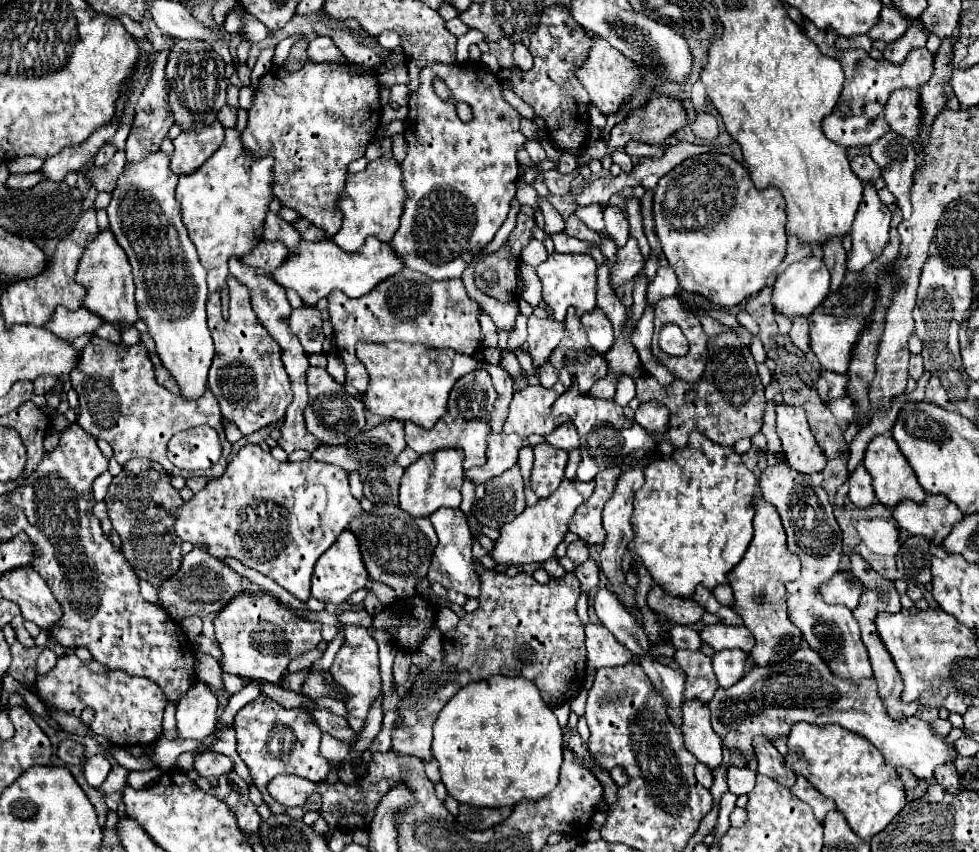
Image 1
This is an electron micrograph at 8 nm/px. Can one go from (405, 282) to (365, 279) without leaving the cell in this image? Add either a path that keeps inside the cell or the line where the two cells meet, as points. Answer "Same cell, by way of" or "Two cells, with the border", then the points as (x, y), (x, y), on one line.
Two cells, with the border (329, 295), (332, 291), (338, 290), (352, 299), (363, 297), (372, 291), (378, 283), (384, 282), (384, 279), (399, 274), (405, 266)

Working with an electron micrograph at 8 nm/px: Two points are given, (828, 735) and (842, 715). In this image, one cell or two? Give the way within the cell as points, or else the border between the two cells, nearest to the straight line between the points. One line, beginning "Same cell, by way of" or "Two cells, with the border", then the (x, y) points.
Two cells, with the border (789, 737), (790, 731), (796, 723), (808, 722), (820, 727), (831, 724), (839, 725), (845, 730), (865, 737), (872, 743)

